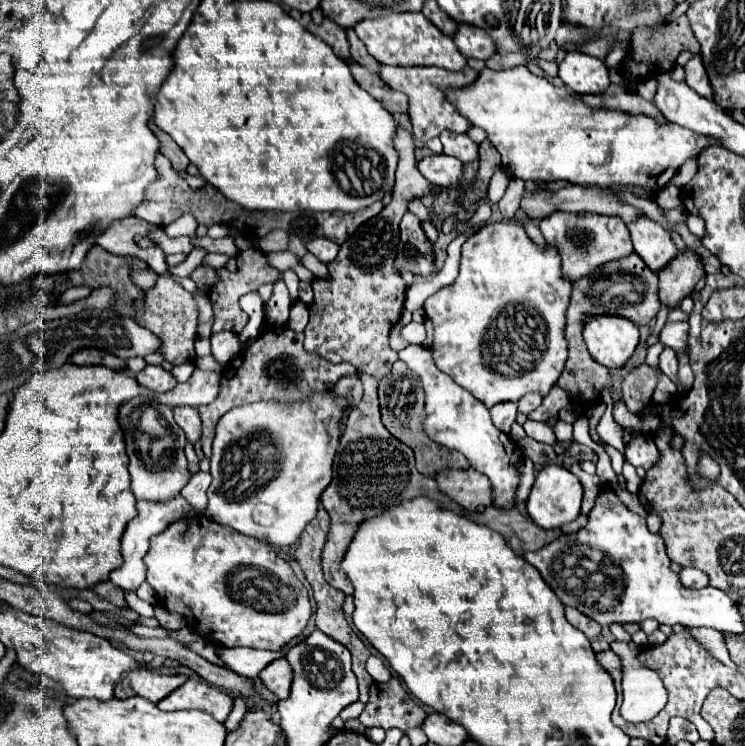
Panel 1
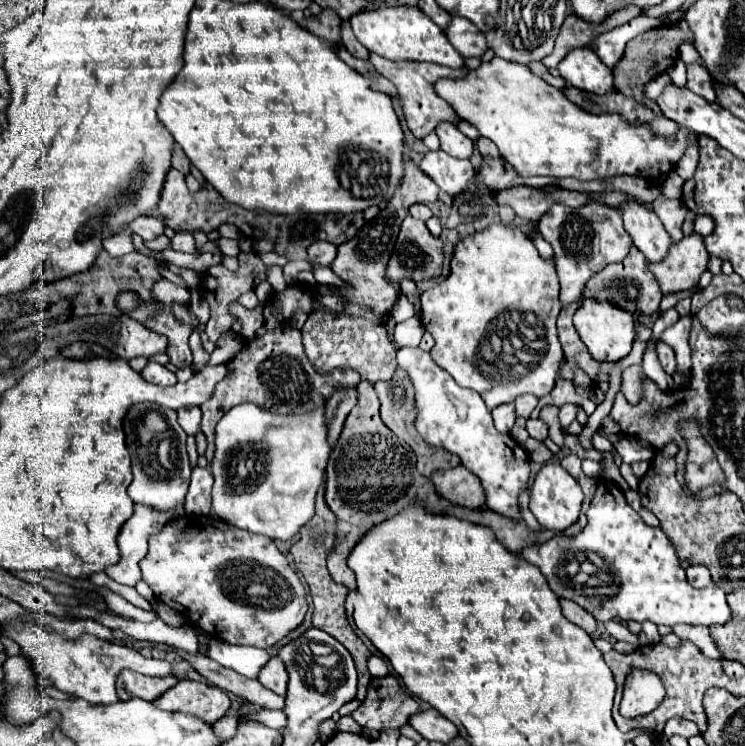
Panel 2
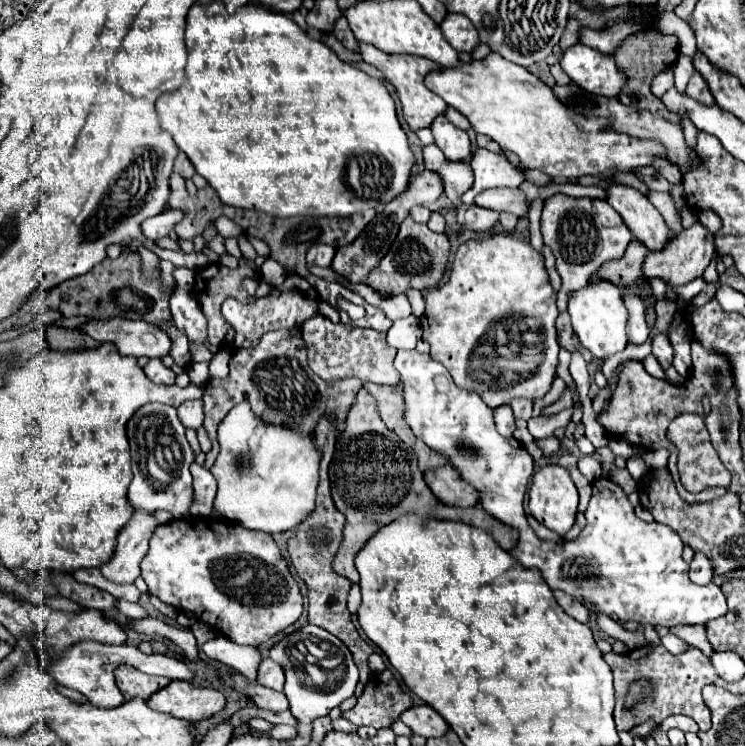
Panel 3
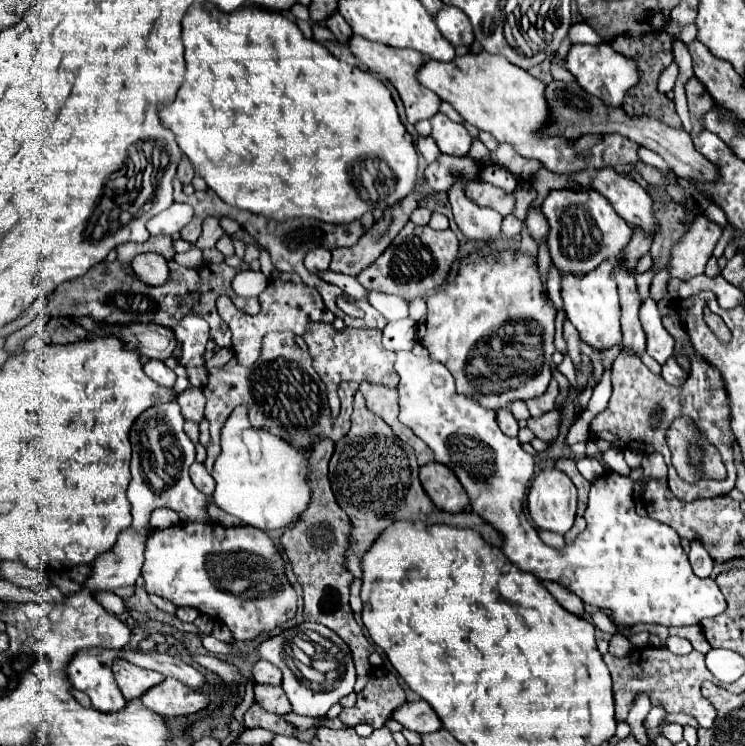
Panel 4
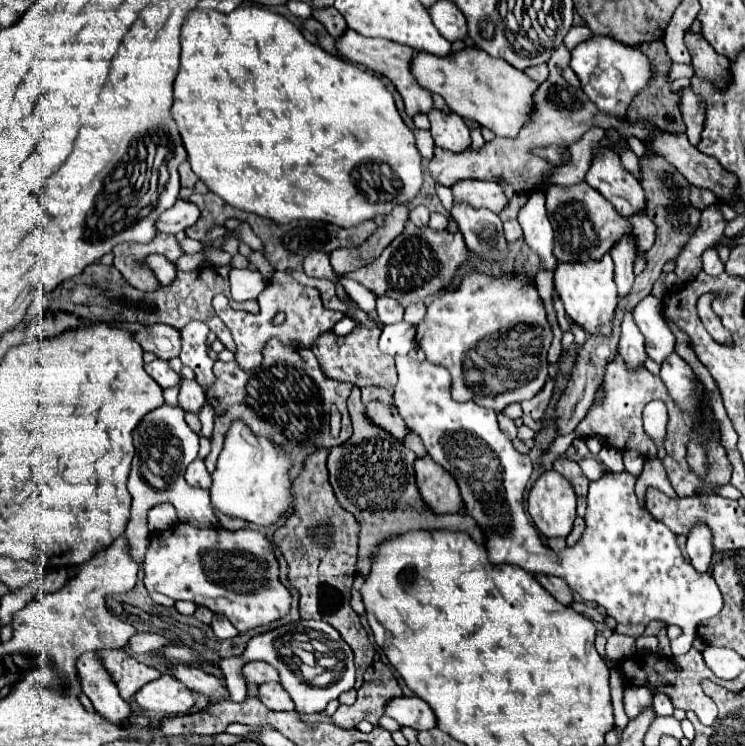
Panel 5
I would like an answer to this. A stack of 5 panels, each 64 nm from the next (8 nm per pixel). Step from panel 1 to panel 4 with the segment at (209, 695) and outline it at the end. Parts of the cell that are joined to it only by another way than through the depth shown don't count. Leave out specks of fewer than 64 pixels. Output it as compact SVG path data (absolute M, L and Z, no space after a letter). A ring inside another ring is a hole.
M166 678L164 682L160 682L160 686L152 686L146 694L140 696L140 700L156 714L174 718L188 716L208 706L208 698L202 692L192 690L174 678Z

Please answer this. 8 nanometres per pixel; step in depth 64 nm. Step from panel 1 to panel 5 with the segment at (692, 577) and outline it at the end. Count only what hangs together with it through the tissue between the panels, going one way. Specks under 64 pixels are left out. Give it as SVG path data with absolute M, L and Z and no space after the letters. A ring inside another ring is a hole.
M696 522L686 540L686 552L690 556L692 566L698 572L706 572L712 560L712 534L710 528L702 522Z

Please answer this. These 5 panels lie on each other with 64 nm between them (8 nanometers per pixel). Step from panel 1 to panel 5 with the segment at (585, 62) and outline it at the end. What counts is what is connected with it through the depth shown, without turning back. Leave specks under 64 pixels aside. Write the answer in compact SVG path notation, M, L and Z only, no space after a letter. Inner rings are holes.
M590 36L572 50L570 68L582 82L584 94L602 110L602 114L614 114L616 118L626 118L626 110L634 96L650 84L652 64L638 50L638 46L628 46L618 42L614 36Z

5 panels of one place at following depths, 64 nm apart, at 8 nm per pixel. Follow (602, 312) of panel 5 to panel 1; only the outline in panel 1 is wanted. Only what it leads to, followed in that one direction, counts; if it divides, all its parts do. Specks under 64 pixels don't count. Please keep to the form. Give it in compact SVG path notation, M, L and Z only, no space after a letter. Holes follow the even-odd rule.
M584 314L582 326L584 342L592 358L606 368L626 364L640 340L638 328L622 316Z

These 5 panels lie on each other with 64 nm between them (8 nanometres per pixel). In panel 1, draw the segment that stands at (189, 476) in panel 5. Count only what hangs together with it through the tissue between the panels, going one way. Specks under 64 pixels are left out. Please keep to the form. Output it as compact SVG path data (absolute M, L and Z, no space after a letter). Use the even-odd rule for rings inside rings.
M196 472L196 474L192 474L190 482L184 486L182 496L192 506L194 512L204 512L206 510L206 506L208 506L206 492L210 488L210 482L212 482L212 476L208 472Z

